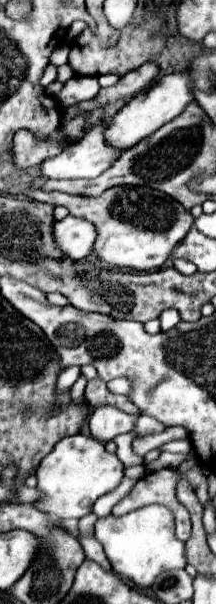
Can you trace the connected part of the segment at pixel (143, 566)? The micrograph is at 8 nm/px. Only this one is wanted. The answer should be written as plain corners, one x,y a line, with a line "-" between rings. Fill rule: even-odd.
146,505
122,517
98,519
94,535
102,543
112,569
140,587
150,587
162,569
182,569
186,565
184,541
174,535
174,513
164,505

